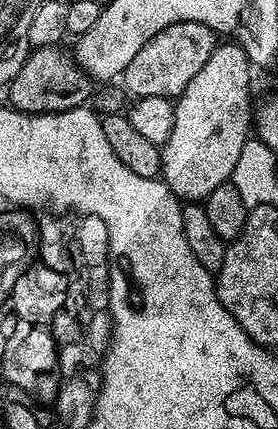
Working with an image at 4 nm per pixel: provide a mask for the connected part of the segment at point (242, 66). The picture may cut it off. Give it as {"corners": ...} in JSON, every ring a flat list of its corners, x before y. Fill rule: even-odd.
{"corners":[[233,40,222,41,207,56,207,64,191,79,191,84,176,99,173,111,175,124,171,124,171,136,161,147,160,177,168,184,170,192,189,204,200,203,219,184,228,181,233,174,239,152,251,137,251,110,249,114,249,70,251,63,245,55,245,47]]}

